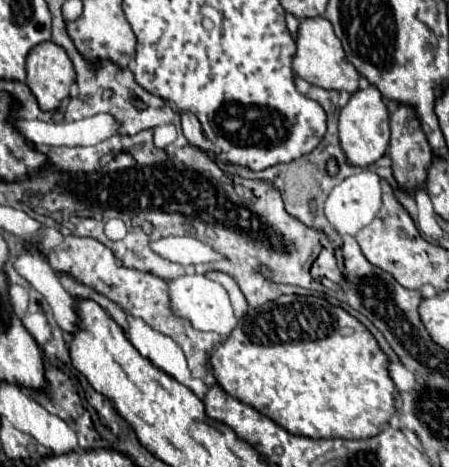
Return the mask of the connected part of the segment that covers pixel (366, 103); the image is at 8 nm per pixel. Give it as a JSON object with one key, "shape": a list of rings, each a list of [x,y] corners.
{"shape":[[[375,85],[359,89],[339,113],[339,139],[349,163],[365,167],[375,163],[389,149],[389,111]]]}

